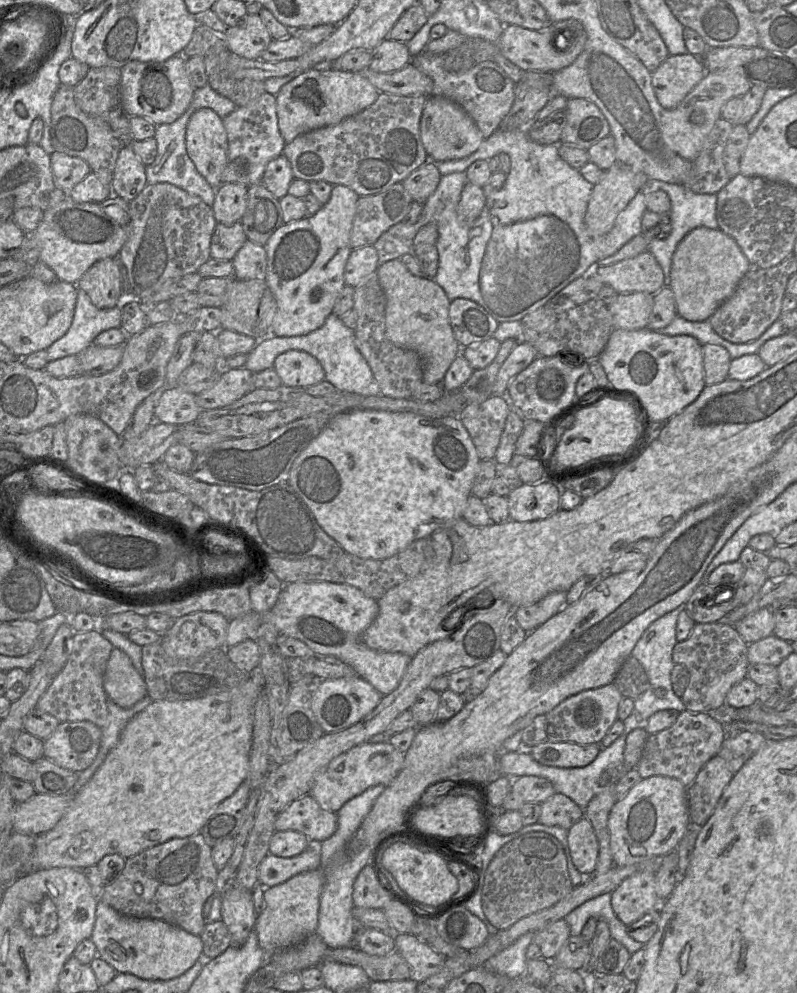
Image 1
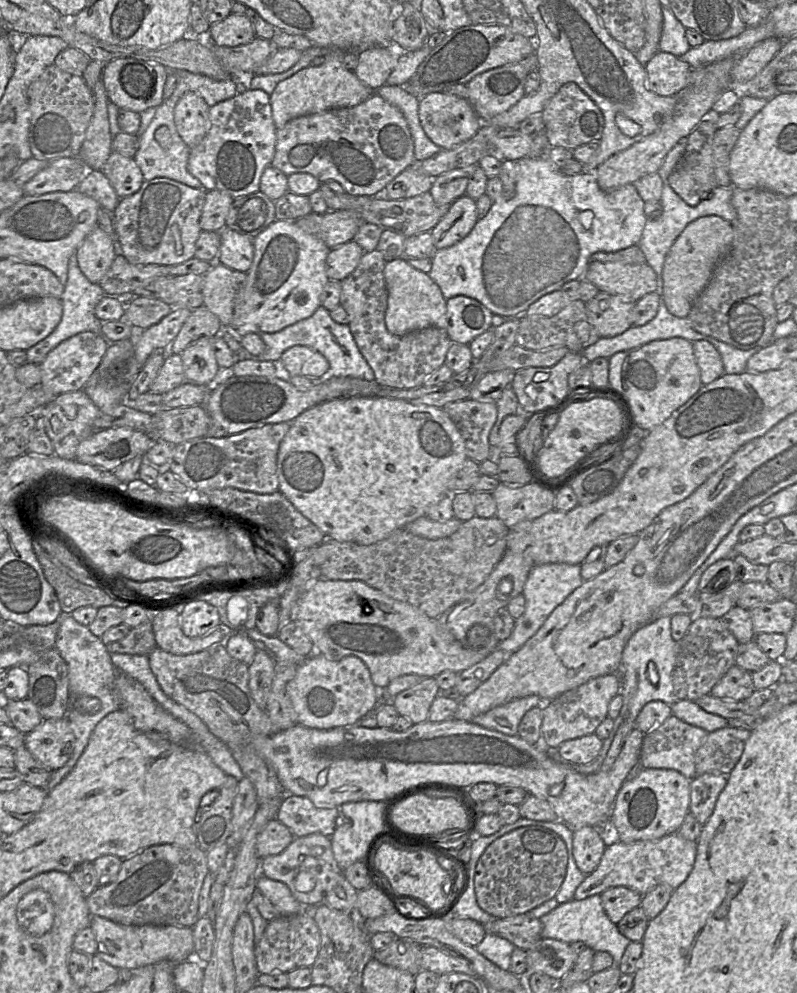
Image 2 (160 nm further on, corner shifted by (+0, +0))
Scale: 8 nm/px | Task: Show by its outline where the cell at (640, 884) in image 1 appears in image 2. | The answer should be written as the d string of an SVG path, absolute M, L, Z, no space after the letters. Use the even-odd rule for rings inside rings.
M623 886L609 888L600 894L603 908L609 919L617 924L628 912L640 907L642 896Z

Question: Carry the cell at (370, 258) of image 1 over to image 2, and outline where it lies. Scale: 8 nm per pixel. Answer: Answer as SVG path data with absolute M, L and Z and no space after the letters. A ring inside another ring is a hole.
M353 240L331 248L326 258L328 279L341 282L355 270L363 253L363 249Z

